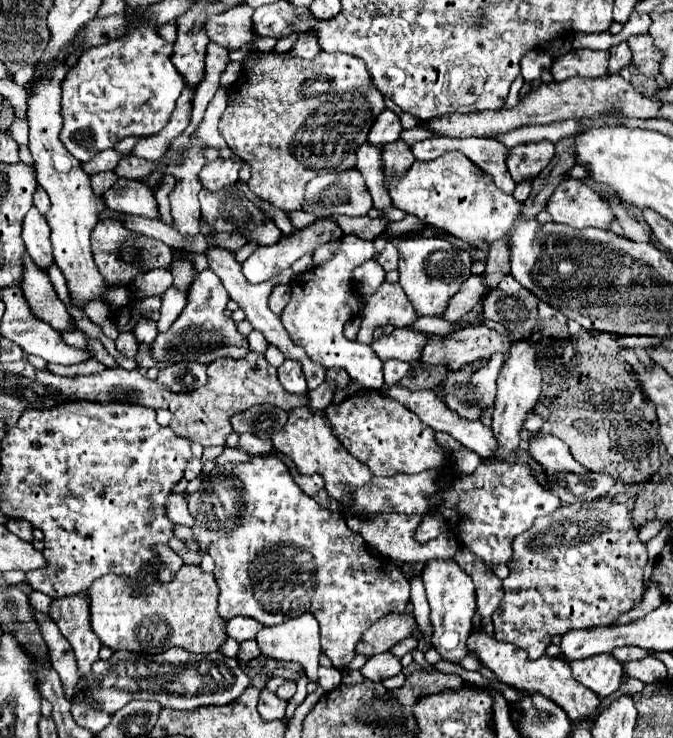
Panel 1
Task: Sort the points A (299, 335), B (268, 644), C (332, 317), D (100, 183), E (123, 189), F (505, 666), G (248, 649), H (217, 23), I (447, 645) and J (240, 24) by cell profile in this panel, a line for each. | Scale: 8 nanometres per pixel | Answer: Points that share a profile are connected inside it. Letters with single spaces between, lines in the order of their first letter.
A C
B
D
E
F
G
H J
I

